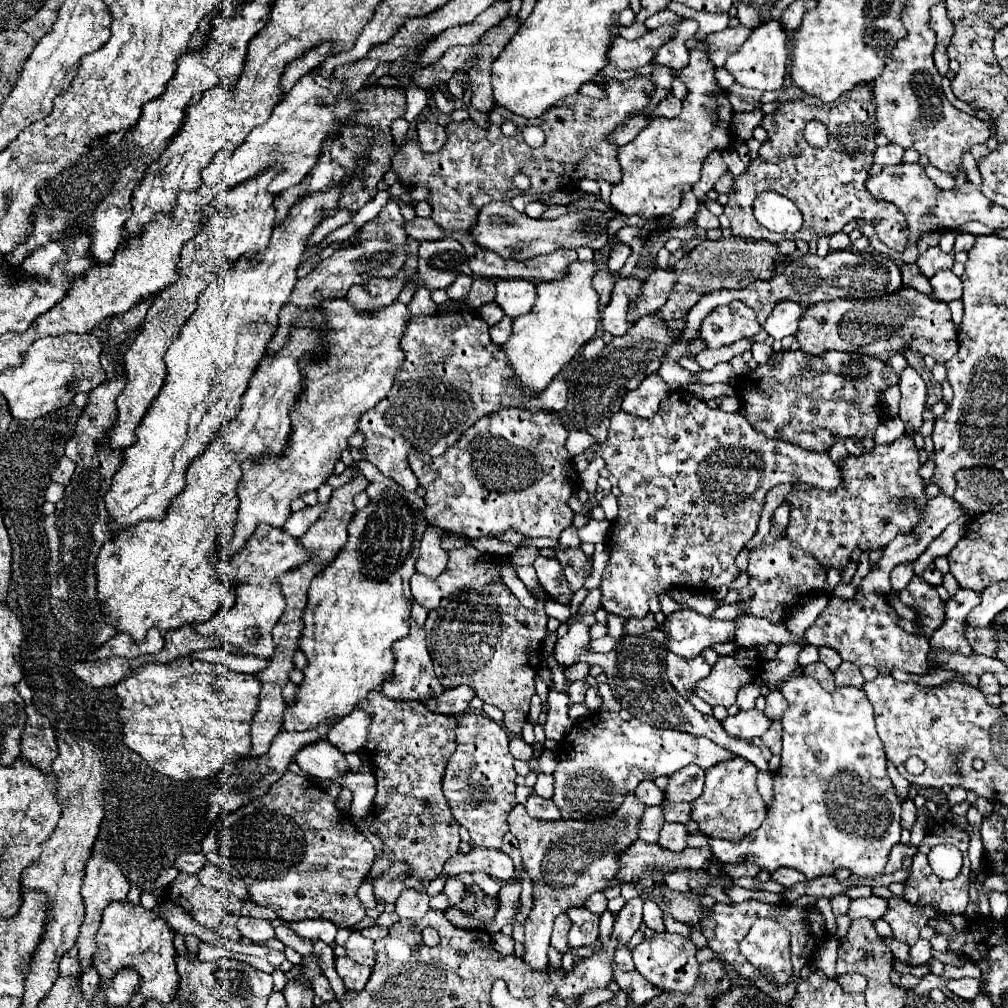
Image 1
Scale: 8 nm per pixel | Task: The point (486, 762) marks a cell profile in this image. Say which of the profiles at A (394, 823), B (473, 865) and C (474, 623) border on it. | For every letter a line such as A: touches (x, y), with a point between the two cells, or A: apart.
A: touches (444, 773)
B: touches (485, 847)
C: touches (505, 729)

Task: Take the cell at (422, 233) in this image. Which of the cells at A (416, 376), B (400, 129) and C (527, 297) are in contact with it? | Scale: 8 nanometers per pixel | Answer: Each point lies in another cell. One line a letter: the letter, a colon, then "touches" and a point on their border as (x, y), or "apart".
A: apart
B: apart
C: apart

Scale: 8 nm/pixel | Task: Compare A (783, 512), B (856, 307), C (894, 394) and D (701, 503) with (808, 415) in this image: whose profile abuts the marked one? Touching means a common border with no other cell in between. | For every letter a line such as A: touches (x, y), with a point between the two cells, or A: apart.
A: apart
B: touches (843, 351)
C: touches (882, 395)
D: touches (778, 439)

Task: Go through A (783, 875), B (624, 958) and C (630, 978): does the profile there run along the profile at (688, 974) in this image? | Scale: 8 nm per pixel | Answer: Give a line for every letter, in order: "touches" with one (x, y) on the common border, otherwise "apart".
A: apart
B: touches (633, 960)
C: touches (647, 979)

